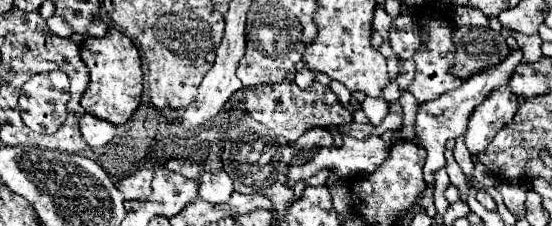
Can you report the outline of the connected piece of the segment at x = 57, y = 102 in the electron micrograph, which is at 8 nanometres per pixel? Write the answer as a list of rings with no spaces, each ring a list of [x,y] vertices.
[[[61,70],[29,78],[19,96],[23,122],[38,133],[55,133],[67,118],[69,78]]]

